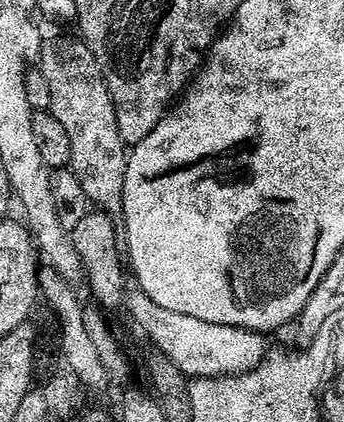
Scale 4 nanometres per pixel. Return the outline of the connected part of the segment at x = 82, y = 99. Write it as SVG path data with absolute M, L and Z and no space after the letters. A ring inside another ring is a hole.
M55 36L40 43L37 69L49 87L48 111L57 118L69 137L68 168L81 184L88 201L106 213L113 224L120 254L128 250L128 230L124 218L124 178L127 148L117 128L115 104L104 82L96 56L77 36Z

